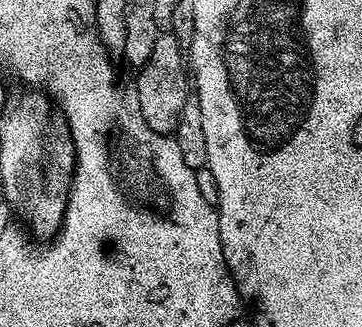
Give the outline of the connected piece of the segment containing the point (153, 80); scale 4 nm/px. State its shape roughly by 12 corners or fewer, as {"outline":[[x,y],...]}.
{"outline":[[172,32],[139,67],[140,115],[175,135],[190,97],[186,50]]}

